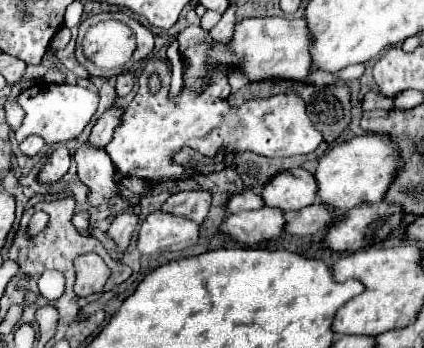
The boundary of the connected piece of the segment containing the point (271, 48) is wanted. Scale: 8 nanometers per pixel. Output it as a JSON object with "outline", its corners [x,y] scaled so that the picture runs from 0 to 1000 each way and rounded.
{"outline":[[[630,46],[630,52],[578,52],[554,69],[545,121],[517,126],[498,115],[493,92],[474,75],[446,75],[422,103],[422,161],[432,172],[432,247],[446,259],[469,259],[493,241],[493,201],[545,195],[568,201],[587,236],[611,230],[715,230],[733,213],[733,161],[729,161],[729,86],[715,52],[672,52],[672,46]]]}

